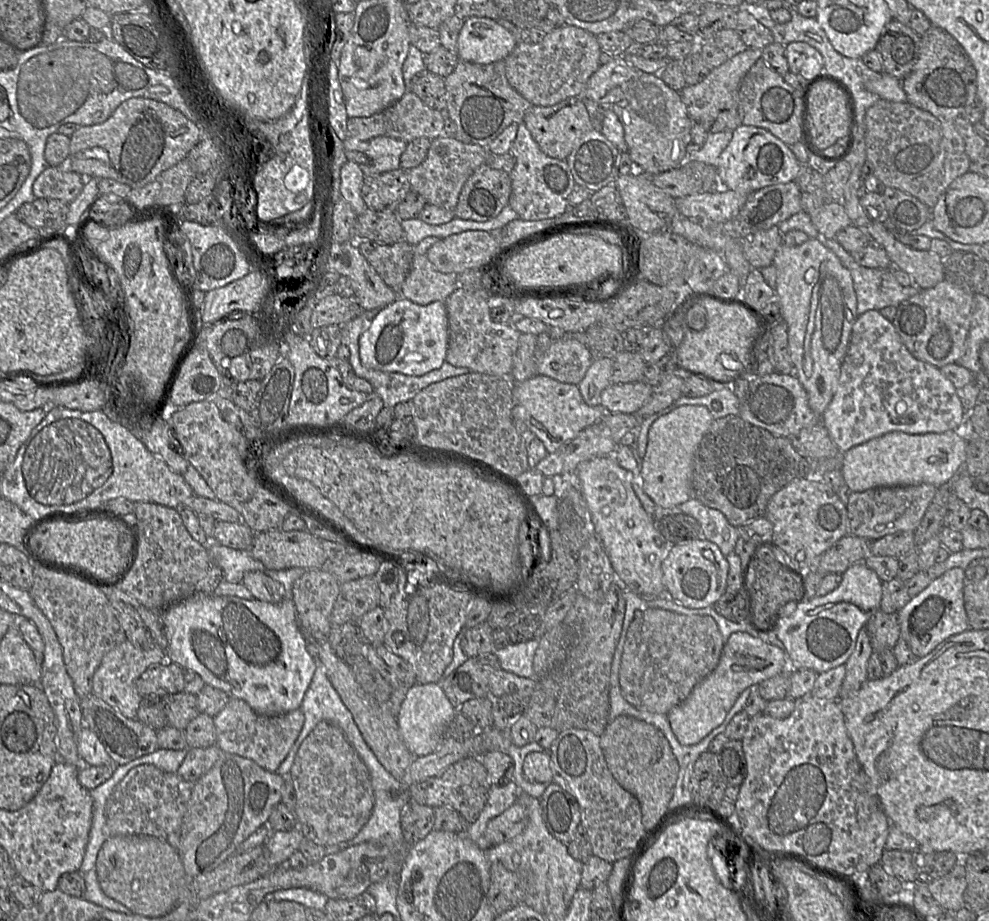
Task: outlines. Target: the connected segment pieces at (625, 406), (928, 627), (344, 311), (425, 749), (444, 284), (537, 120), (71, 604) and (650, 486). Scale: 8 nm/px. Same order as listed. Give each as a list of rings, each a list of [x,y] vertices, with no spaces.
[[[645,381],[612,383],[601,393],[601,405],[606,412],[636,414],[648,401],[652,386]]]
[[[961,568],[946,571],[897,612],[900,638],[908,644],[917,658],[930,653],[948,637],[969,629],[963,599],[964,574]]]
[[[332,294],[320,300],[314,307],[310,322],[313,328],[345,324],[358,317],[363,311],[354,295],[345,298]]]
[[[415,683],[410,686],[396,715],[396,722],[401,738],[411,754],[421,757],[433,753],[447,736],[447,729],[457,712],[440,684]]]
[[[415,255],[411,270],[402,284],[400,297],[421,306],[435,301],[445,303],[458,287],[457,275],[438,271],[426,255]]]
[[[570,97],[553,106],[531,106],[524,114],[523,123],[547,156],[566,160],[577,141],[593,129],[582,97]]]
[[[33,564],[33,585],[29,594],[47,617],[62,647],[66,671],[80,700],[92,694],[93,675],[104,655],[127,640],[107,595],[74,577]]]
[[[683,405],[652,423],[640,473],[642,488],[655,504],[673,508],[691,498],[693,458],[712,422],[713,418],[705,406]]]

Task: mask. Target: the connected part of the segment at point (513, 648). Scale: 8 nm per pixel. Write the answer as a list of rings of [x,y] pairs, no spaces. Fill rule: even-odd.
[[[533,638],[526,642],[509,644],[502,649],[494,650],[500,669],[520,677],[535,679],[533,660],[538,645],[539,638]]]

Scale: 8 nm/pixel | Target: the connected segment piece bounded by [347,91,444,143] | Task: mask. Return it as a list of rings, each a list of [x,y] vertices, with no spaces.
[[[407,91],[396,103],[370,117],[348,118],[348,135],[360,141],[379,136],[390,137],[409,143],[417,138],[434,140],[443,135],[444,121],[440,111],[426,106],[413,92]]]

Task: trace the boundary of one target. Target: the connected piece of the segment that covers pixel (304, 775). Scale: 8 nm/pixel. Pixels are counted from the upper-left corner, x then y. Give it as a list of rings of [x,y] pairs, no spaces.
[[[321,721],[314,727],[296,754],[290,776],[296,794],[294,814],[298,825],[307,825],[313,829],[316,844],[325,848],[345,844],[352,840],[368,821],[374,805],[374,794],[368,769],[342,730],[334,724]]]

